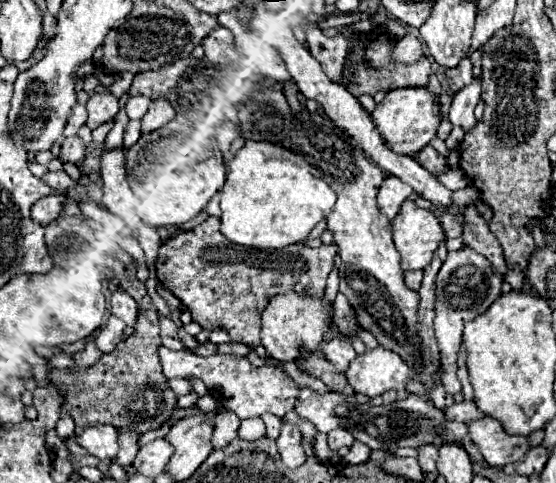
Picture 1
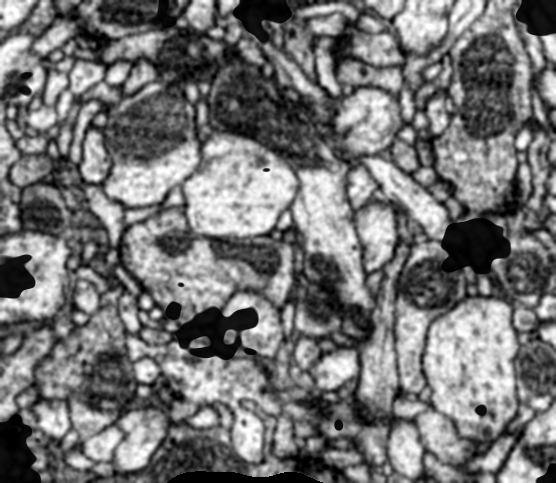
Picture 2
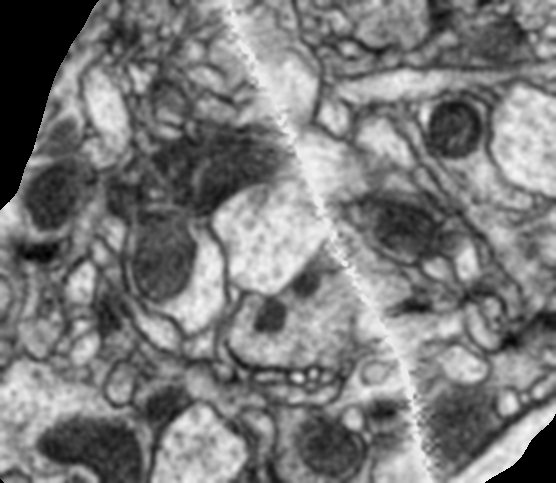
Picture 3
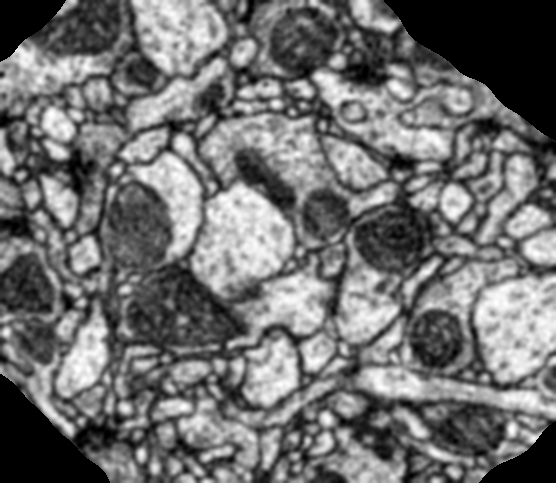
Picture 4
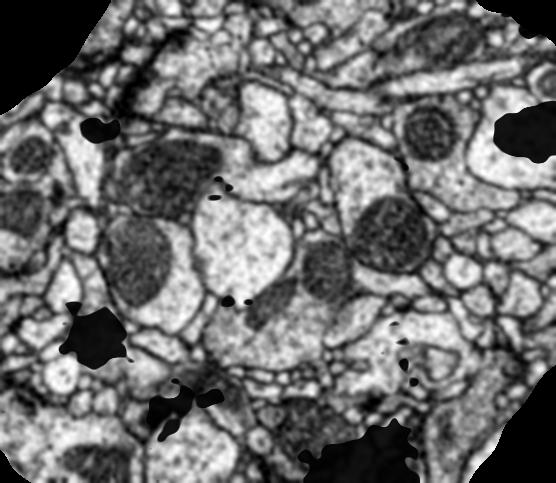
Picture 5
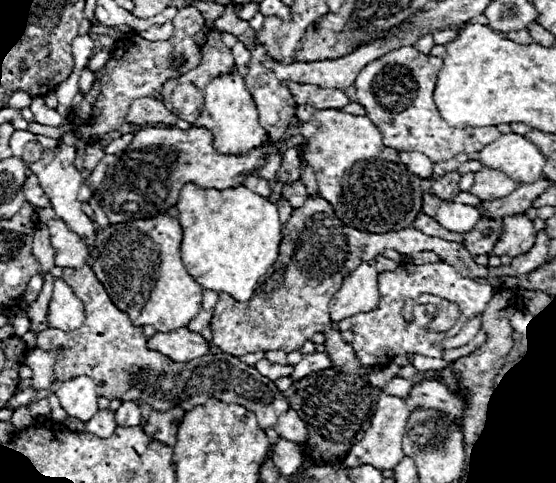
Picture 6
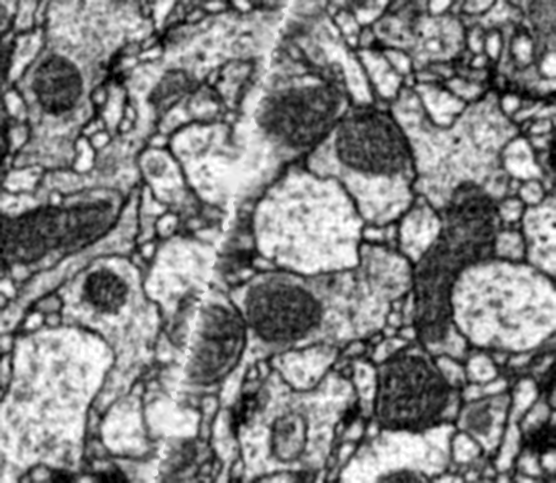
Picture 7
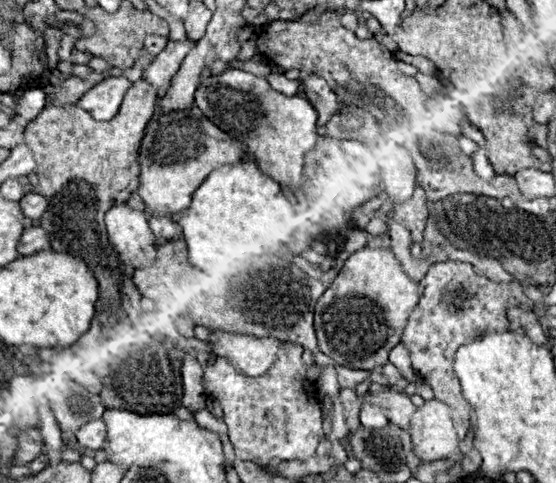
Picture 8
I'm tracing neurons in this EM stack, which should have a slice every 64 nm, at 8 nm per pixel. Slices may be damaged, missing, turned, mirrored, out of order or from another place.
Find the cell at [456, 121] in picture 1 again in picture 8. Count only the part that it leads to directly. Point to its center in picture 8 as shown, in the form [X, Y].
[483, 167]

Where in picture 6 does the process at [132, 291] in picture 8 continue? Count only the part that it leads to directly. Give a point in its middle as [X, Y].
[265, 366]

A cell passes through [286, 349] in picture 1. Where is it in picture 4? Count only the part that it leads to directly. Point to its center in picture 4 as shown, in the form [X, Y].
[354, 167]

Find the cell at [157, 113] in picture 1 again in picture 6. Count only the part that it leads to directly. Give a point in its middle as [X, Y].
[71, 250]

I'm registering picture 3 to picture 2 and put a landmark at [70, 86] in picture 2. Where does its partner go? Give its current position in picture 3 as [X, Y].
[82, 300]

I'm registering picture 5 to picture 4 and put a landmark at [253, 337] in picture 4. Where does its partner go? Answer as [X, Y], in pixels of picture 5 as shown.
[247, 145]

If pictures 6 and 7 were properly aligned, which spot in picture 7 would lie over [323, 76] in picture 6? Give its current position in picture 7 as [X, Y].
[124, 221]

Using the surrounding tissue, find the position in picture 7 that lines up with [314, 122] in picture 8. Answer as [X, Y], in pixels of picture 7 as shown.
[241, 109]

